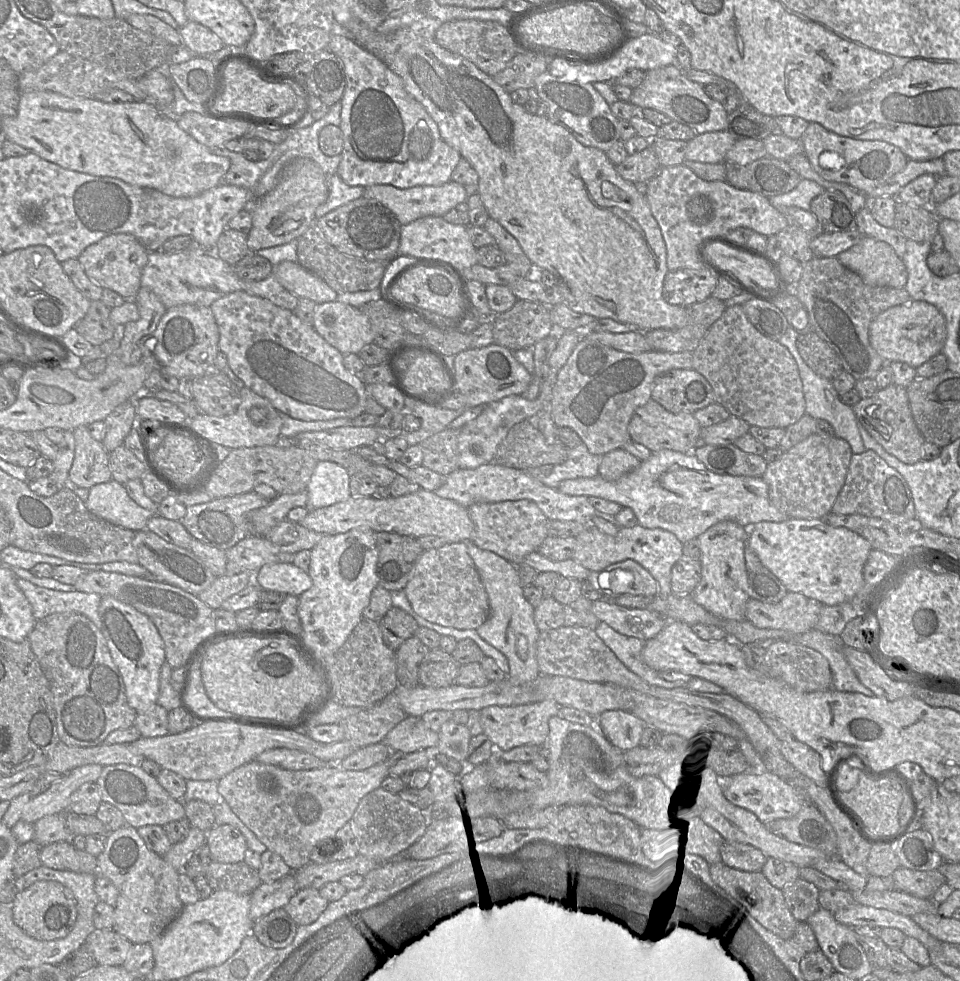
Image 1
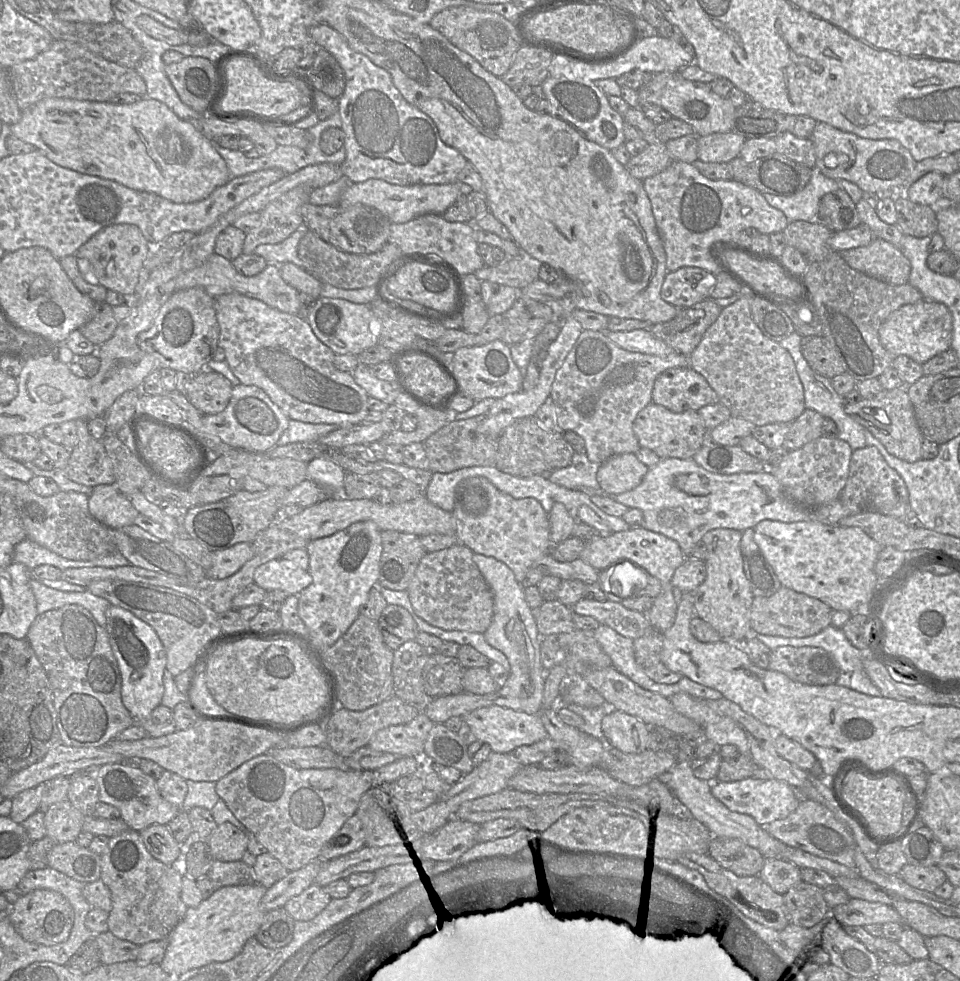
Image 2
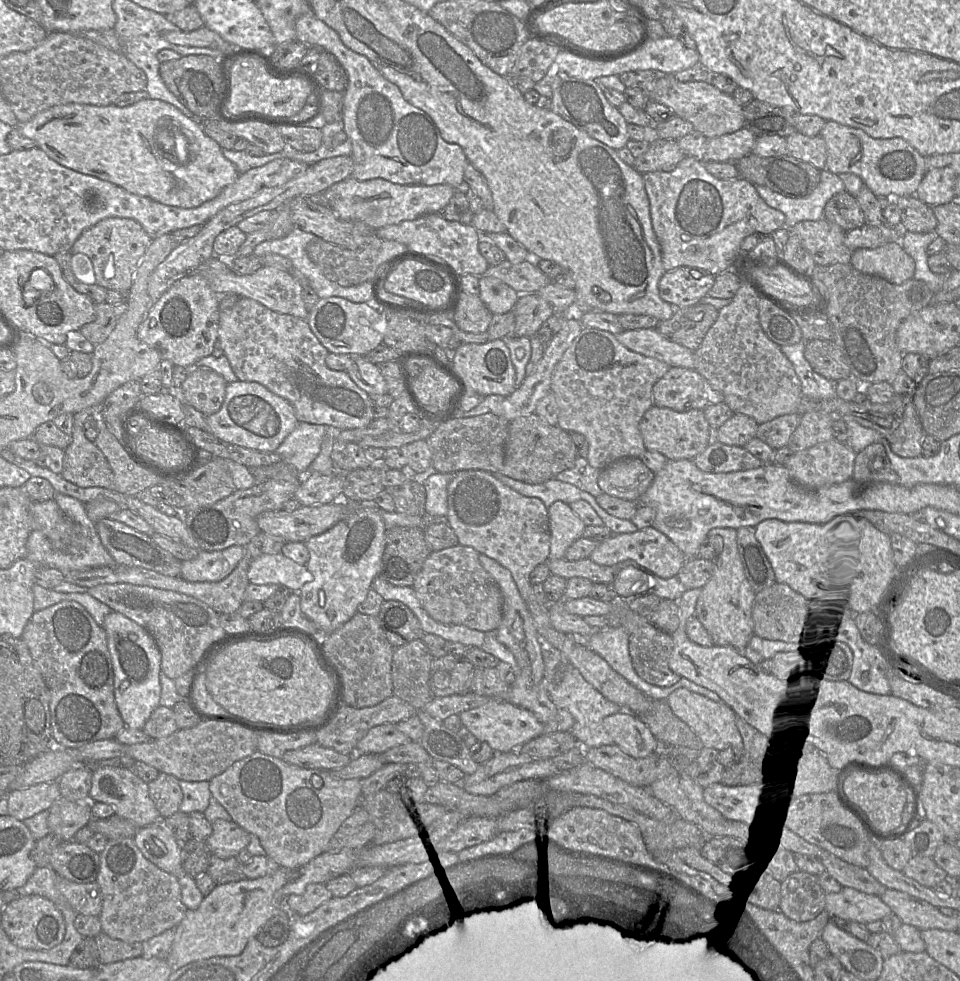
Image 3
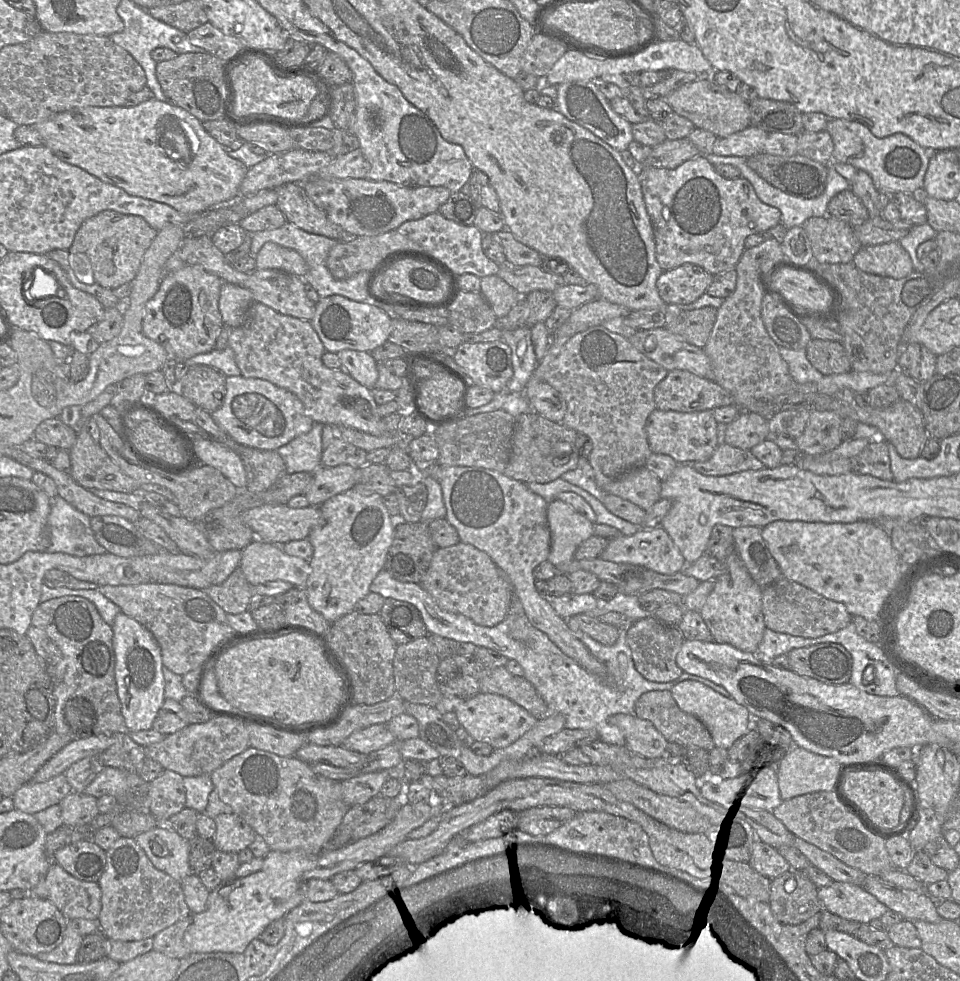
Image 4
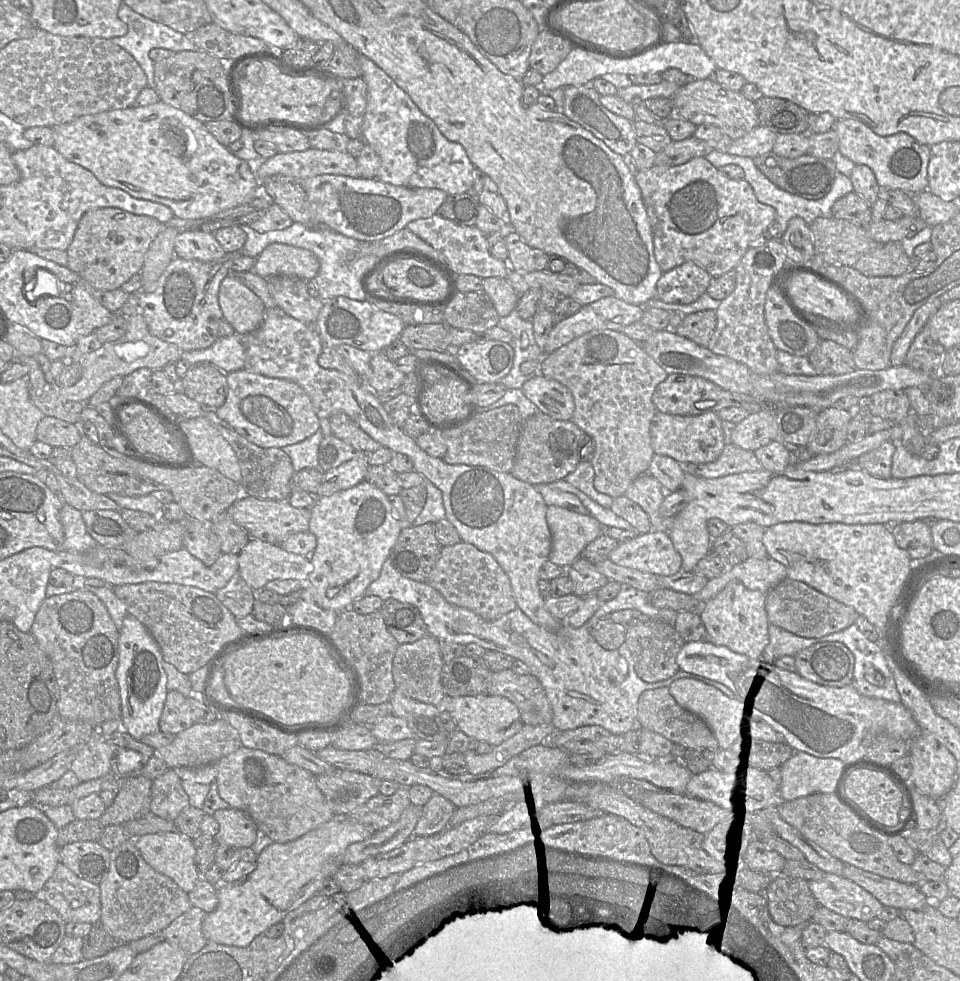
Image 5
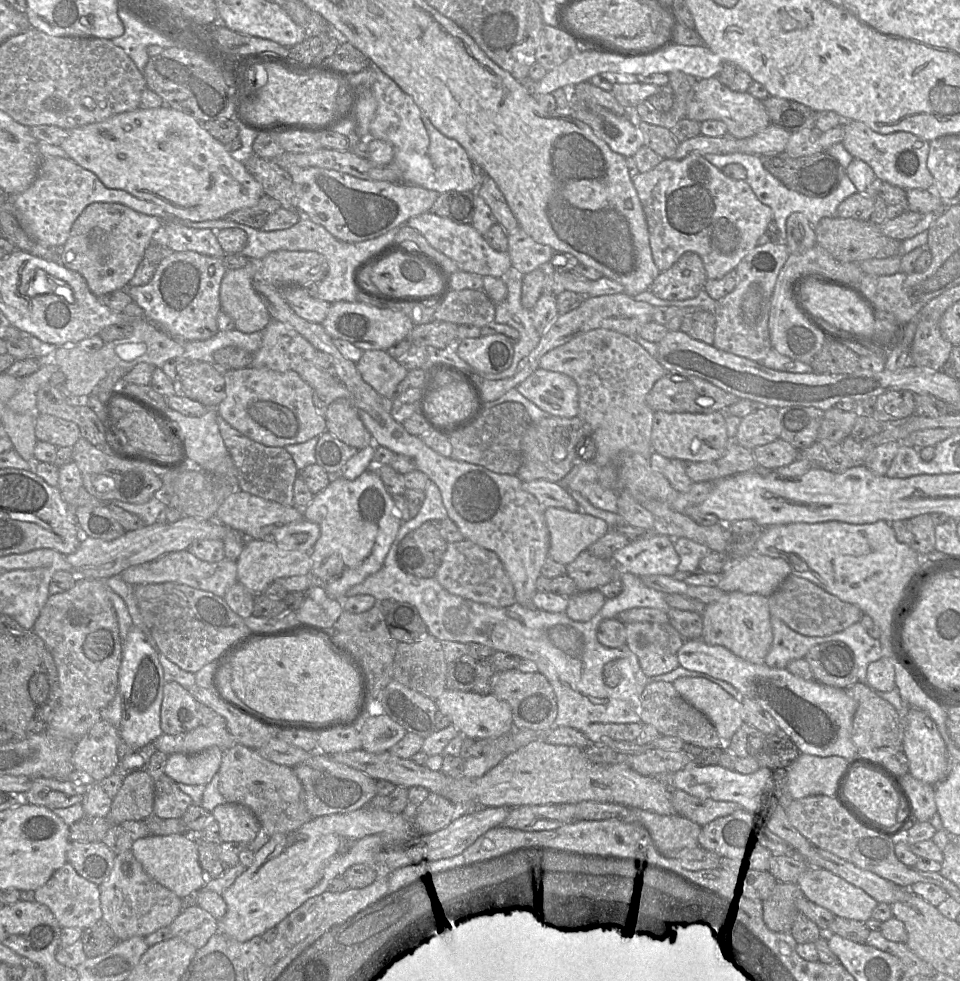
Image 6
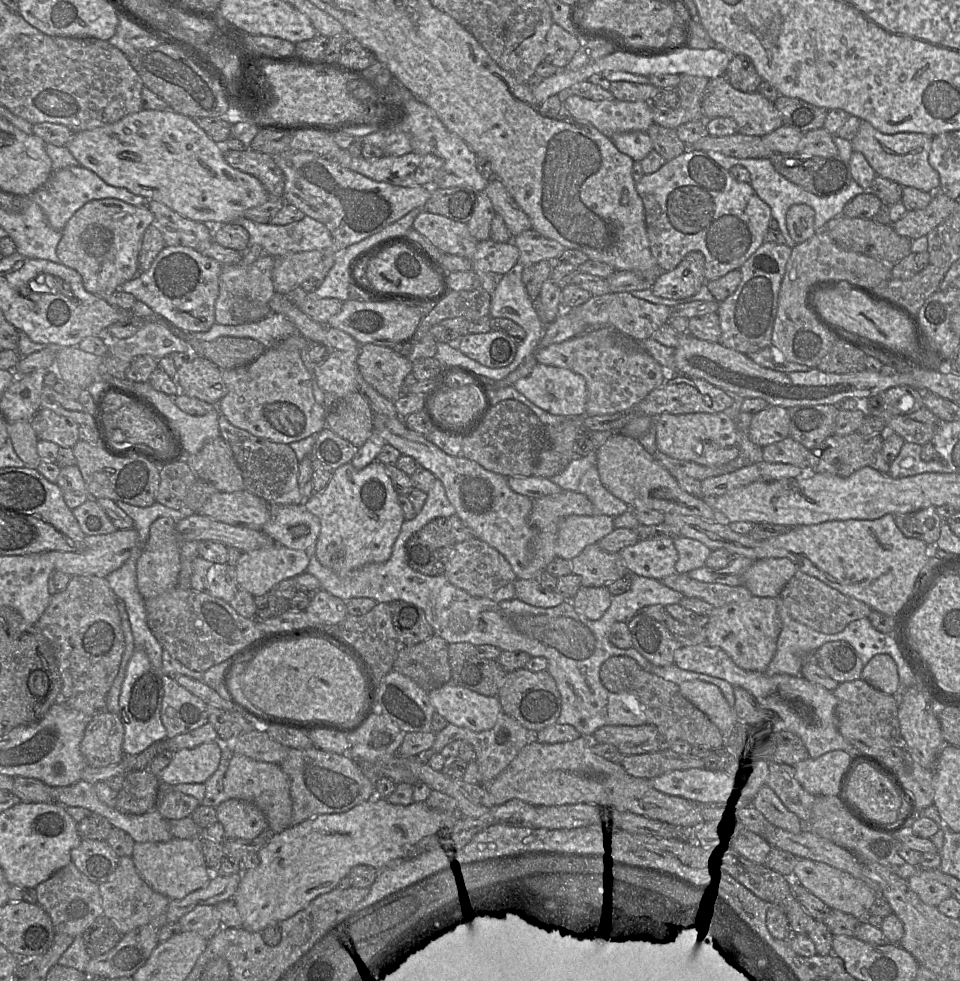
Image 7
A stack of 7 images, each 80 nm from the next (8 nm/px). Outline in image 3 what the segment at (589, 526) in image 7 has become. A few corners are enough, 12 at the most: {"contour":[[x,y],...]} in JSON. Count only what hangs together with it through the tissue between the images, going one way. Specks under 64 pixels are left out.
{"contour":[[569,504],[548,508],[549,560],[563,559],[584,522]]}

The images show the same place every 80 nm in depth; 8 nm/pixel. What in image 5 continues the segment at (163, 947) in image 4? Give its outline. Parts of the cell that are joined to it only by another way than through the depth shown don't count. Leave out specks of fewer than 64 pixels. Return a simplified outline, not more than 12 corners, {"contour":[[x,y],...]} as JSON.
{"contour":[[191,907],[163,930],[188,955],[209,942],[203,910]]}

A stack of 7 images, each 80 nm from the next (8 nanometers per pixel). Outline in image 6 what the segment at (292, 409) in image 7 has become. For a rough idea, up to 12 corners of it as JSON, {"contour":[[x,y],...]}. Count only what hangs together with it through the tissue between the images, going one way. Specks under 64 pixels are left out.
{"contour":[[295,371],[224,373],[218,414],[268,447],[326,431]]}

